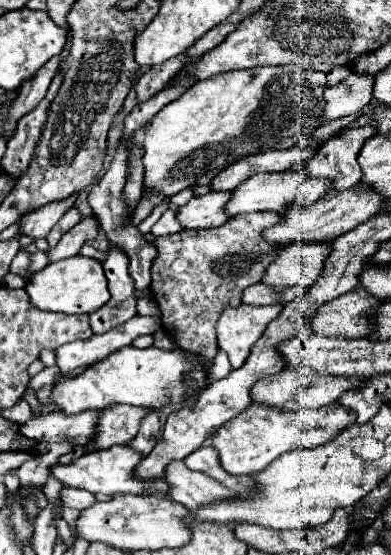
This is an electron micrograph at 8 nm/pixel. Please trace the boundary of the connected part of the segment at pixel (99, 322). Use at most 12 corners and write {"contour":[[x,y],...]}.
{"contour":[[114,246],[104,262],[110,300],[90,314],[94,334],[136,316],[128,258]]}

